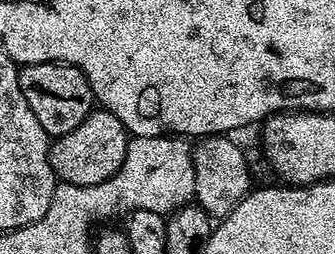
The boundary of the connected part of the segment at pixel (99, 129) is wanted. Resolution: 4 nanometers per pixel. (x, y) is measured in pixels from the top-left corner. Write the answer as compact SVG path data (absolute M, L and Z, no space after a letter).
M105 109L91 110L90 114L76 129L57 136L50 143L50 167L61 182L91 187L97 183L104 183L113 175L119 174L122 162L126 156L128 132L111 111Z

